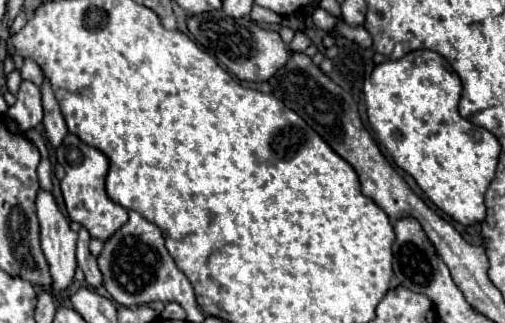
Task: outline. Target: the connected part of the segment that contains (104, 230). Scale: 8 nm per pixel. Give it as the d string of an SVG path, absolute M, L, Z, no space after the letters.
M66 134L60 148L56 148L56 158L66 170L66 176L60 184L60 188L64 194L64 202L66 202L66 210L68 210L70 220L88 228L90 236L100 238L100 240L108 240L128 220L126 208L122 208L120 204L112 202L106 196L104 180L108 174L108 158L100 150L84 144L76 134L72 134L72 136Z

